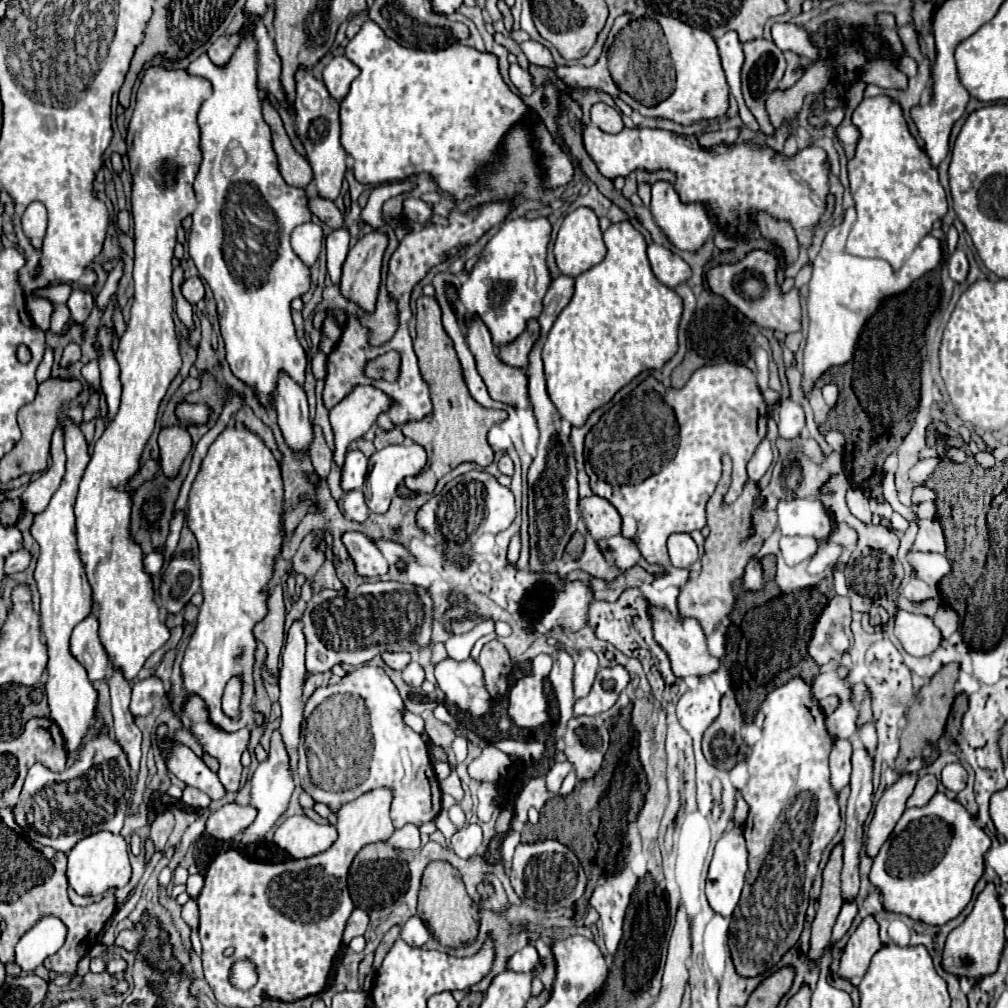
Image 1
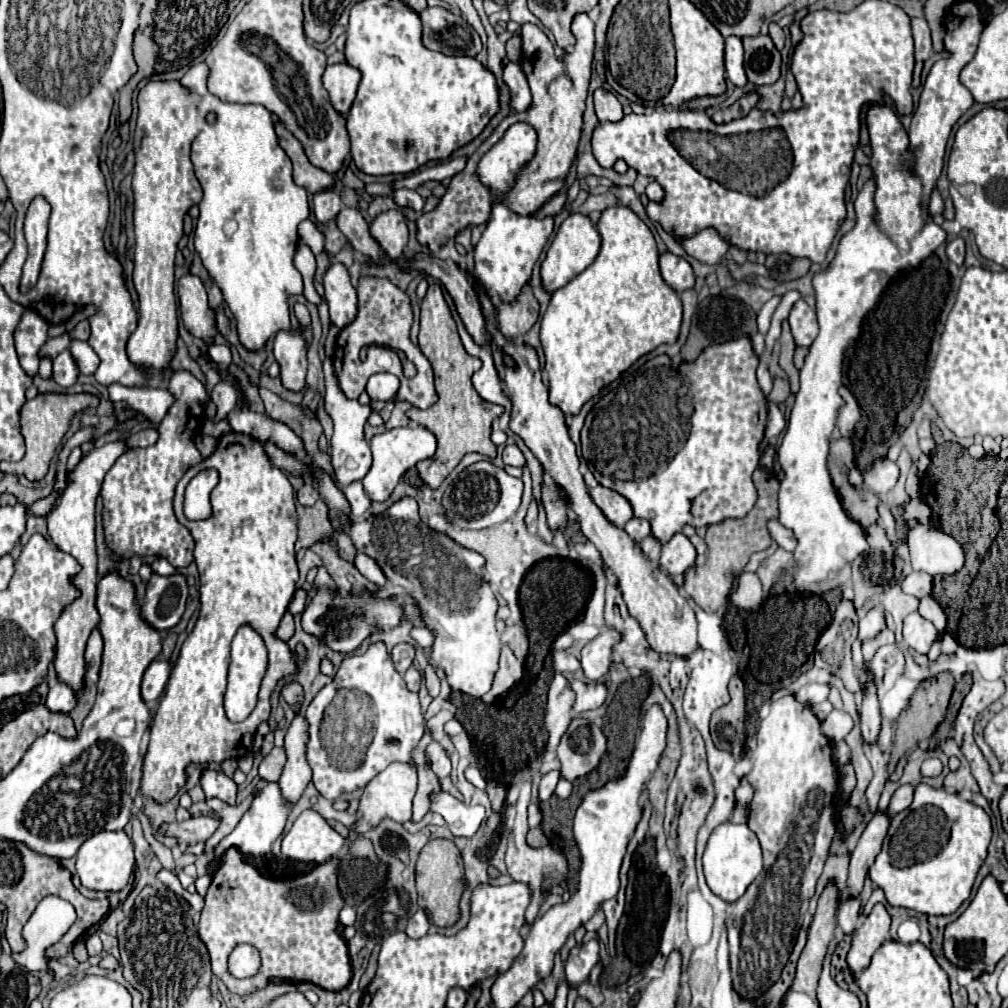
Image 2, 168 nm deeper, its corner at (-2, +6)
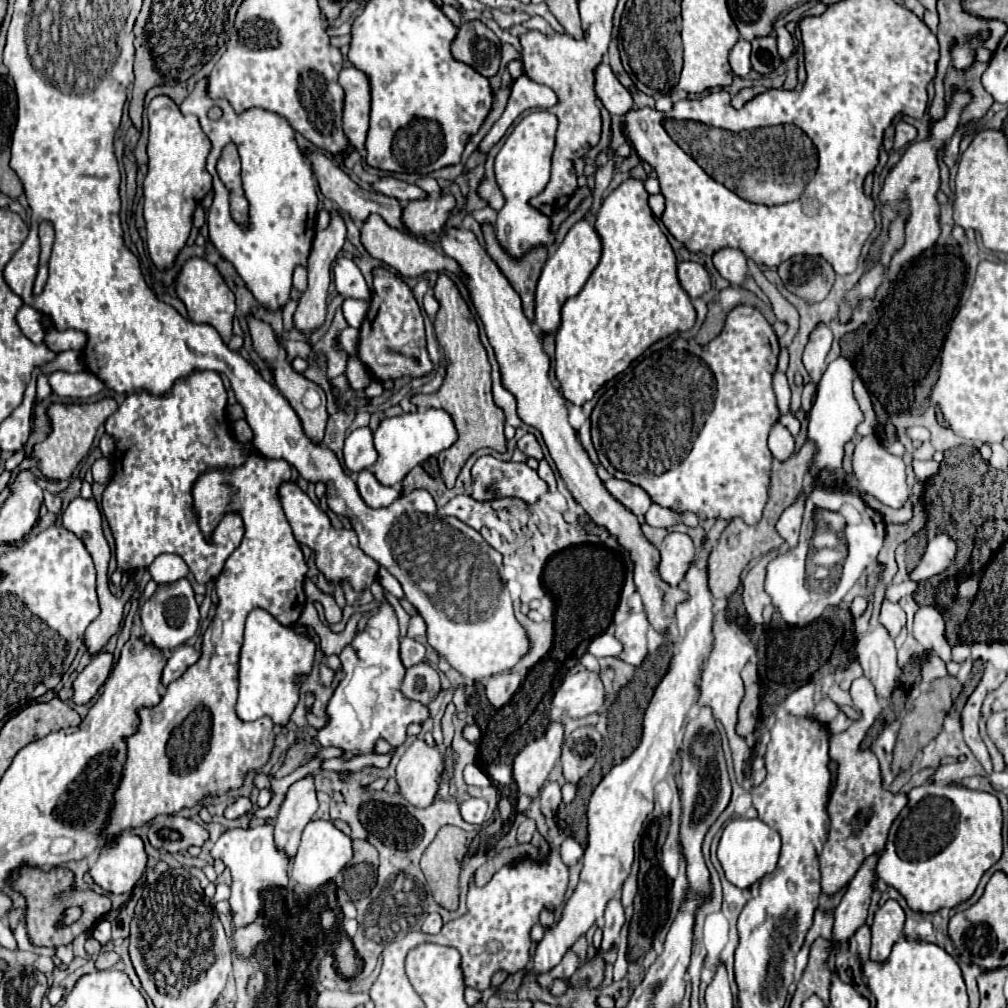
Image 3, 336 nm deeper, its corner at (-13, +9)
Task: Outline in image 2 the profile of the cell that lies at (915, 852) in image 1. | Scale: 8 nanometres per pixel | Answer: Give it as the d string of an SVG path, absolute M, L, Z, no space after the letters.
M920 782L914 802L892 818L882 852L870 866L868 876L884 890L890 906L910 908L928 916L954 914L970 898L990 838L990 818L980 806Z

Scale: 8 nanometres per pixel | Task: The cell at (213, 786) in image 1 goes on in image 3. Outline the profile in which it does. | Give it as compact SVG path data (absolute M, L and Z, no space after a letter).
M239 797L231 807L225 809L225 817L227 819L237 819L237 817L243 817L243 815L251 813L251 809L253 809L251 801L247 797Z

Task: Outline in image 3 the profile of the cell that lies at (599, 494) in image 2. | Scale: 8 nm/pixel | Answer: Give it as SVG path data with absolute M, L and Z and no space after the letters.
M611 477L605 487L609 489L609 493L619 499L629 511L633 511L641 521L643 521L643 515L647 513L649 505L653 503L651 497L645 493L645 489L641 489L639 485L633 485L629 481L621 481L621 479L615 479Z

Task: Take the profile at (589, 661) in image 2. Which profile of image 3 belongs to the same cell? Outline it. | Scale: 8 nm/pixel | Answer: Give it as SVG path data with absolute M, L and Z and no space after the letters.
M633 613L627 617L627 621L623 621L617 631L615 637L623 643L625 651L621 655L621 659L629 665L639 667L647 655L647 615L645 613Z

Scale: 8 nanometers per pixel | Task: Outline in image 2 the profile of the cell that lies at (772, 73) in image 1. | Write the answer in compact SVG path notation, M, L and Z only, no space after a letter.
M770 36L744 38L744 70L754 86L774 84L780 78L782 58Z

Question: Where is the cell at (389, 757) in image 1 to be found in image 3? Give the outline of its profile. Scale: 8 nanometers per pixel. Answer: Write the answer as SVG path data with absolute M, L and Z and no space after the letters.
M379 581L371 585L373 599L379 603L379 611L369 617L363 631L355 635L355 639L345 645L339 653L343 665L343 681L335 689L329 705L329 725L319 731L319 743L323 747L341 747L345 749L345 757L365 755L373 749L377 739L385 739L391 745L401 745L405 741L407 725L425 723L429 719L429 709L417 701L409 701L399 691L401 681L405 677L405 667L399 659L399 625L395 609L385 599L383 587Z

